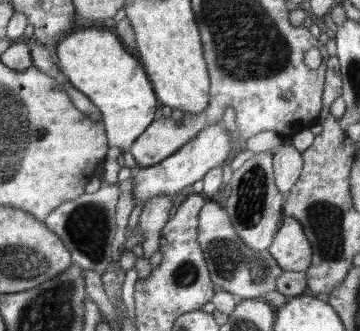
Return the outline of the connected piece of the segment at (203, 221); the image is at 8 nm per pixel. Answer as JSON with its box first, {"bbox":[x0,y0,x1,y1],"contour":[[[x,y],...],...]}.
{"bbox":[198,201,283,302],"contour":[[[207,201],[199,212],[198,245],[202,250],[210,278],[217,290],[228,291],[238,302],[256,299],[258,295],[276,290],[276,279],[283,273],[279,264],[269,254],[254,251],[240,239],[223,207]]]}

